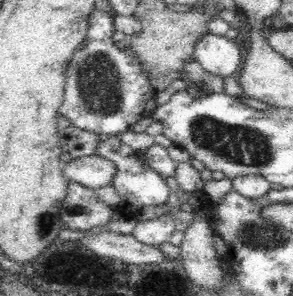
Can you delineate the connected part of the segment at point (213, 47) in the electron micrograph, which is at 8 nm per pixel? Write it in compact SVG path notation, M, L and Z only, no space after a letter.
M207 33L195 45L195 60L210 73L225 77L236 77L244 57L244 41Z

